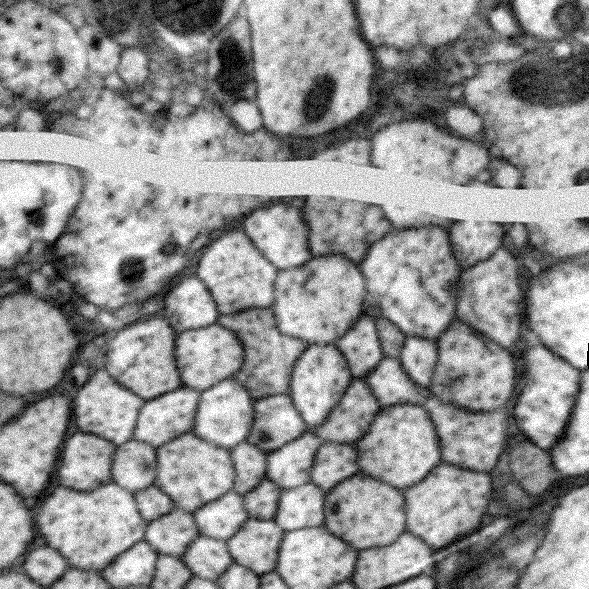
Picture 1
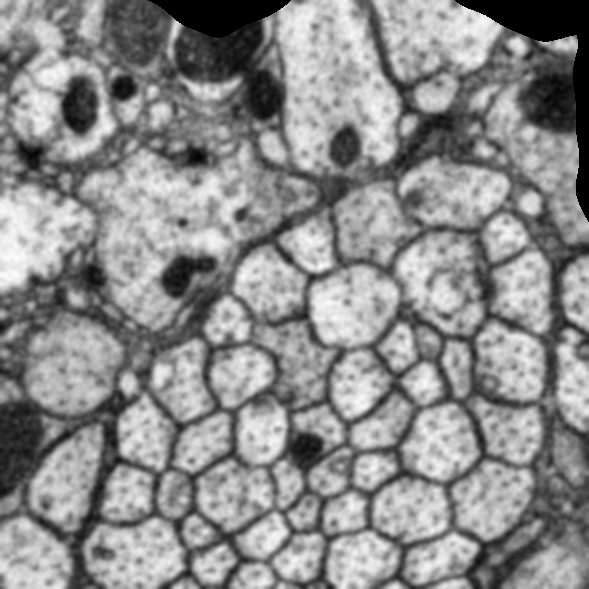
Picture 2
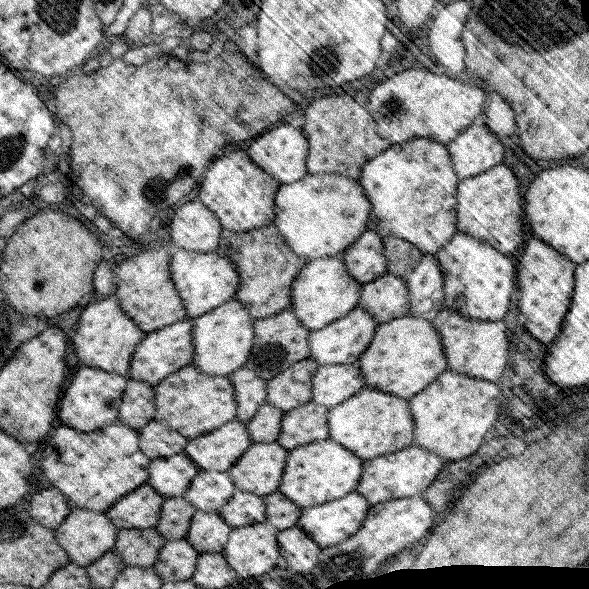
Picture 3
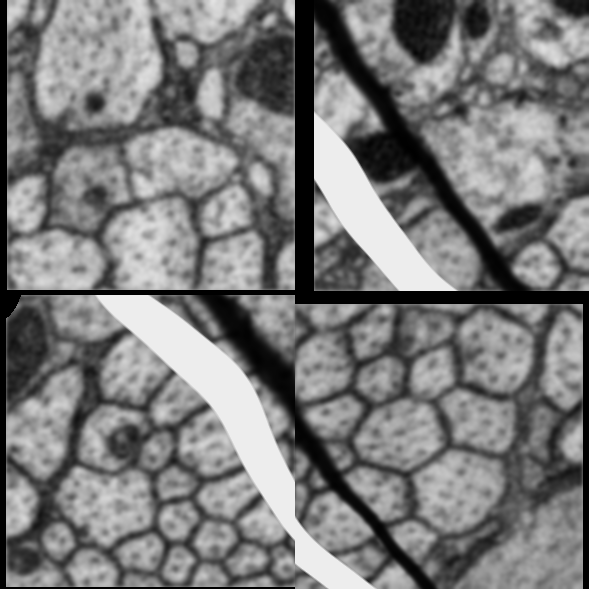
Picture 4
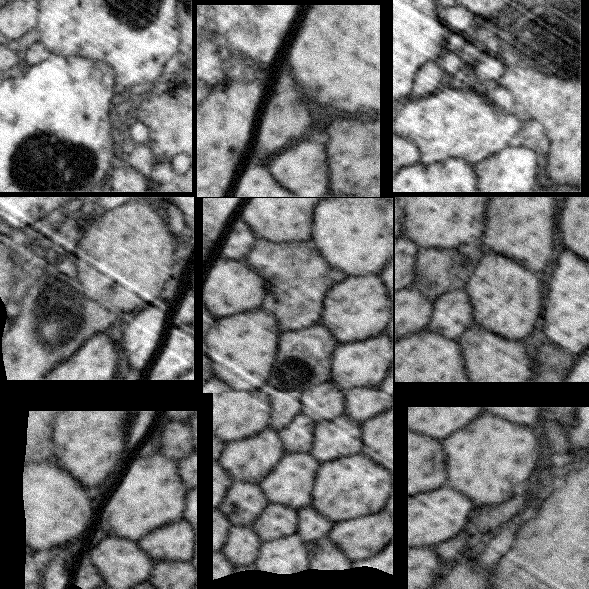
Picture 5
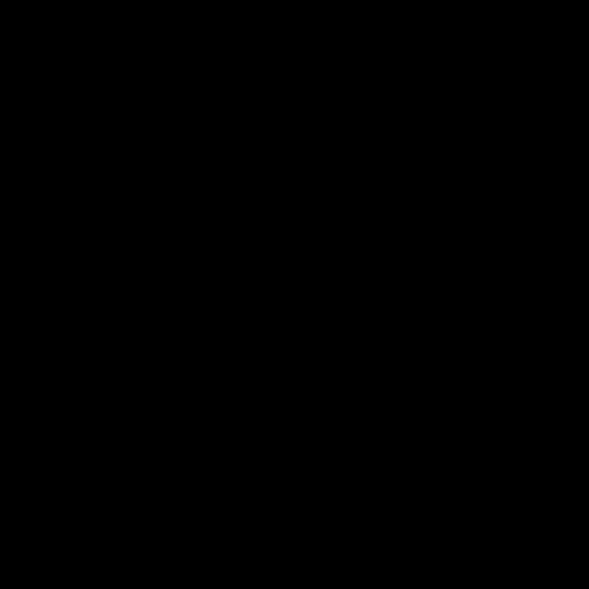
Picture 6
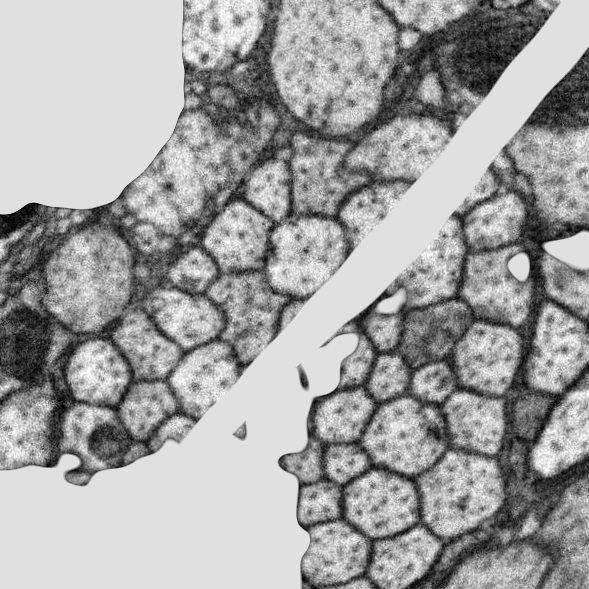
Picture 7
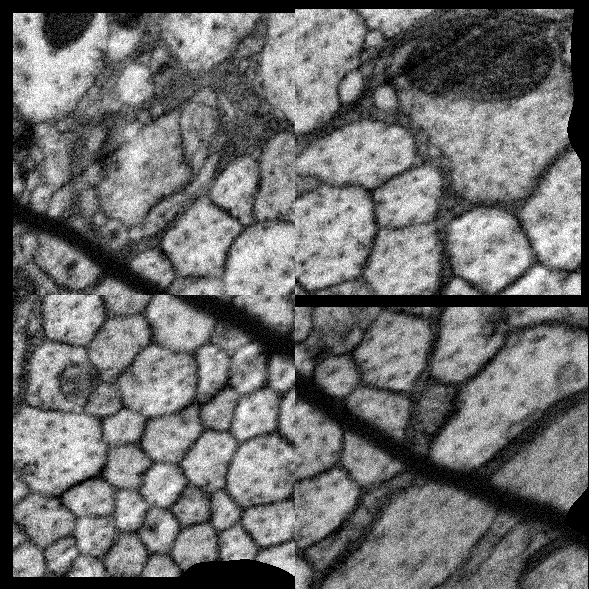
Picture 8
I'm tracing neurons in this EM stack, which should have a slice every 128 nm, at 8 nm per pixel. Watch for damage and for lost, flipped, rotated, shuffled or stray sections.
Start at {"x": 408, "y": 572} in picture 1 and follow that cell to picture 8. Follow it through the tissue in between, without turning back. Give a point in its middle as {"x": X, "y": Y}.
{"x": 312, "y": 511}

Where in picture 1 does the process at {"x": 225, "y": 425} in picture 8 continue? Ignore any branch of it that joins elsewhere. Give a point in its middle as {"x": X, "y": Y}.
{"x": 264, "y": 503}

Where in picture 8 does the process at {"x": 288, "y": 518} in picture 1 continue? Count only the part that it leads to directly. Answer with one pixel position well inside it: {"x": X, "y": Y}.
{"x": 255, "y": 416}

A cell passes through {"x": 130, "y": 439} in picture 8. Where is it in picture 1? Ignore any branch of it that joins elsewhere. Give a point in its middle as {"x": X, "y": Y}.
{"x": 153, "y": 504}

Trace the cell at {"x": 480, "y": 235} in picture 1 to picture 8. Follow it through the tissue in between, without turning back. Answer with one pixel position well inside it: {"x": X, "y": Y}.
{"x": 412, "y": 198}

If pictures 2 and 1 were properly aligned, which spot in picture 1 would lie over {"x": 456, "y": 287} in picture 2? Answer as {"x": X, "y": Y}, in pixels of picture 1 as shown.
{"x": 419, "y": 288}

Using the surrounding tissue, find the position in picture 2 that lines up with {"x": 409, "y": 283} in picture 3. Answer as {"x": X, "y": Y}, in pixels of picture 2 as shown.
{"x": 438, "y": 371}

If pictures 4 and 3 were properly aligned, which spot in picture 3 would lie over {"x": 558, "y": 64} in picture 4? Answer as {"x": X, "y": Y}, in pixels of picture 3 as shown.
{"x": 196, "y": 23}

